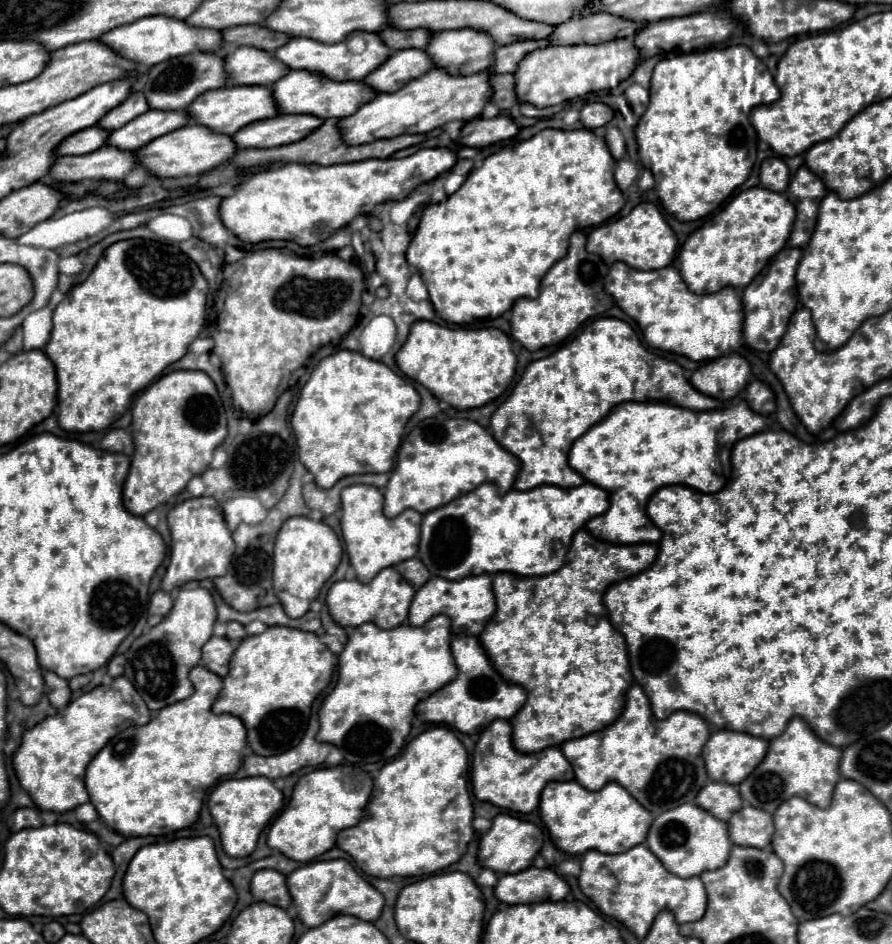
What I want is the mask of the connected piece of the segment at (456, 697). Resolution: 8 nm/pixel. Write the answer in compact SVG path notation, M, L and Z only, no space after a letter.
M455 637L451 649L455 663L459 667L459 675L453 683L445 685L435 695L419 703L417 715L421 715L423 721L437 725L451 725L461 733L477 733L495 719L513 717L523 707L527 691L521 685L511 685L509 681L503 681L503 677L499 677L479 637Z

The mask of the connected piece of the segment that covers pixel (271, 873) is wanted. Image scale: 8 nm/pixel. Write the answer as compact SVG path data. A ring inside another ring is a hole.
M261 869L251 879L251 893L257 901L267 901L287 909L291 905L291 895L285 883L285 875L275 869Z

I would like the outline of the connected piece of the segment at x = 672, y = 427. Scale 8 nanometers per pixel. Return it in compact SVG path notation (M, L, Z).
M745 401L727 403L721 409L697 413L667 403L619 403L603 421L599 421L583 437L579 437L569 453L569 465L587 481L603 487L609 493L611 501L607 513L593 517L587 523L587 529L601 541L609 541L615 545L661 541L661 529L651 525L651 519L645 513L649 497L665 485L687 485L701 493L717 493L727 483L731 473L729 453L733 443L759 433L767 425L771 425L771 419L755 413L753 409L747 409Z

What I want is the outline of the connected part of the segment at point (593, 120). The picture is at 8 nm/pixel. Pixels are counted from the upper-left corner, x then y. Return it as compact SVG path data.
M587 103L581 109L581 123L587 129L595 129L595 127L603 127L613 119L613 109L605 103Z

